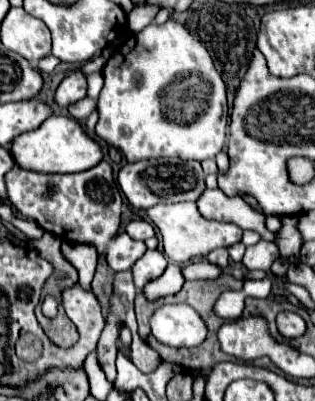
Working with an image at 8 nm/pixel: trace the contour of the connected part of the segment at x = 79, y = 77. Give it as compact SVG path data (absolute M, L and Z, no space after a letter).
M71 72L67 78L61 80L61 84L57 86L57 92L53 96L55 106L59 108L67 108L69 104L85 98L85 90L87 90L87 80L81 72Z

